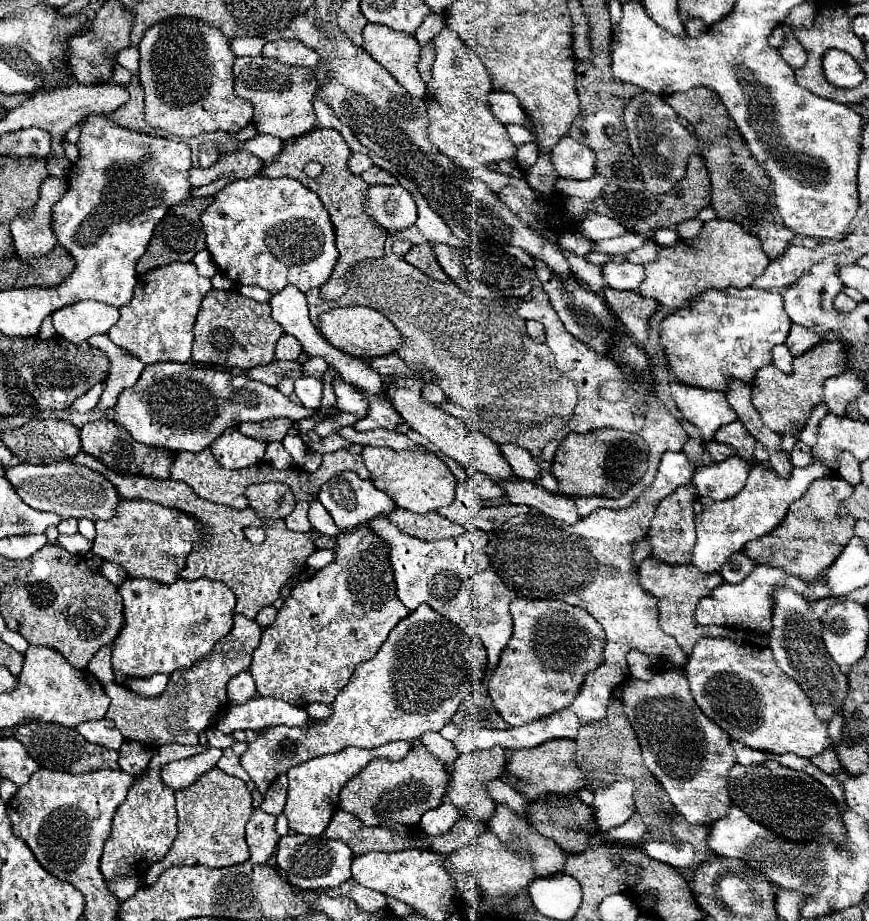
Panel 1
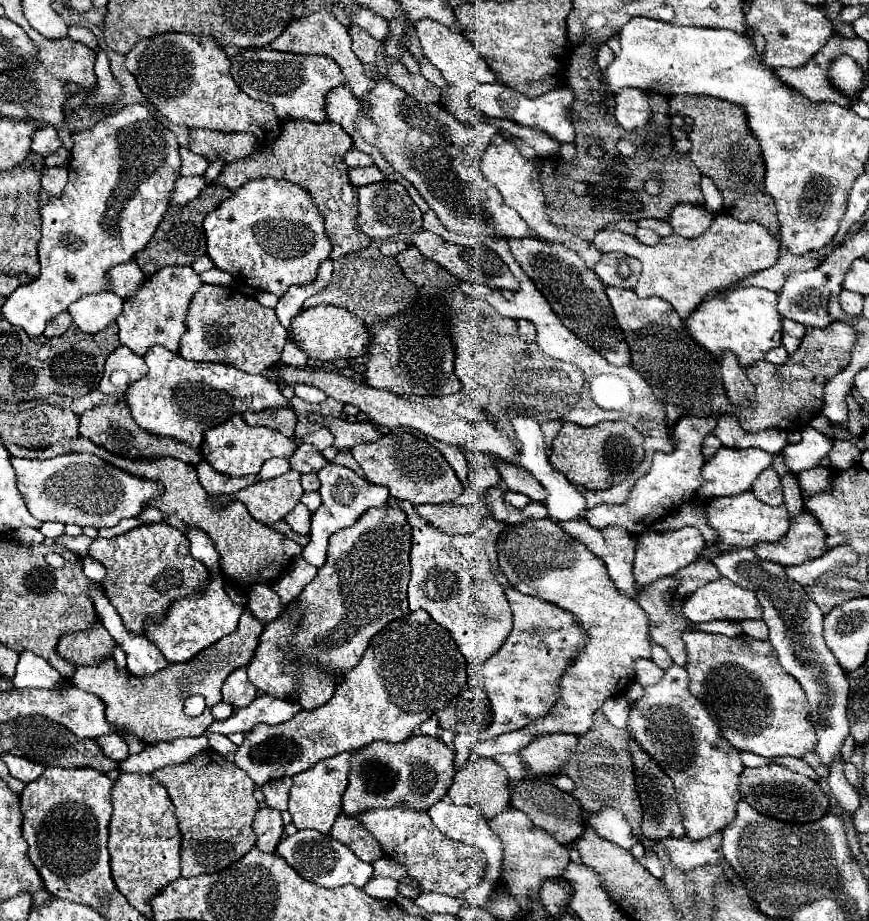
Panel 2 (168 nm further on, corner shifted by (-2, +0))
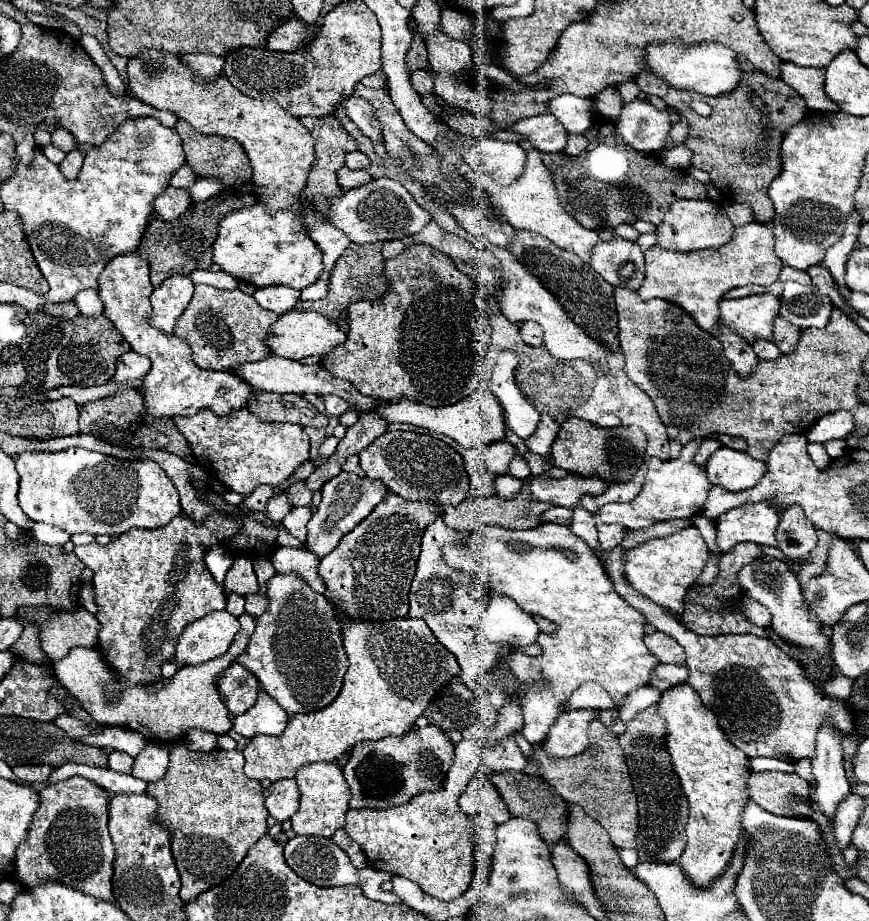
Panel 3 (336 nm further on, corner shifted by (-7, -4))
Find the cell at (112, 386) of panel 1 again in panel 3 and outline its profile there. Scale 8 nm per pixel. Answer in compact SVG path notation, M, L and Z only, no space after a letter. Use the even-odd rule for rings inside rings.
M128 351L116 361L114 381L124 385L124 383L130 383L134 379L142 379L148 371L150 371L150 359L142 357L136 351Z

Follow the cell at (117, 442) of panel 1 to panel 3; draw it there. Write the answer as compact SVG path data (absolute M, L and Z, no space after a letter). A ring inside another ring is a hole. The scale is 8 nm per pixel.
M122 389L112 397L104 397L98 401L90 401L80 409L80 433L94 435L112 445L128 445L128 447L156 447L168 453L182 457L188 463L194 463L192 449L184 435L174 427L174 421L168 417L152 417L144 409L144 397L138 389Z

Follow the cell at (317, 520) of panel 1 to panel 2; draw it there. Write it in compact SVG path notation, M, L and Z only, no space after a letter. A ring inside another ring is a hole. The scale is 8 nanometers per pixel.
M309 491L309 493L305 493L305 495L301 497L301 503L307 505L307 509L309 509L311 513L315 513L315 511L319 509L319 505L321 505L321 495L319 495L319 491Z

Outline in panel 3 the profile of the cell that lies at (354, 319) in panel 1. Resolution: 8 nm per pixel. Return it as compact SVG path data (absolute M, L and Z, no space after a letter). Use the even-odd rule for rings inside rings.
M292 309L276 319L276 323L272 325L272 333L268 333L266 337L266 345L274 355L300 361L310 355L328 355L334 347L344 343L344 339L346 339L346 333L342 333L338 325L330 323L330 319L326 319L324 315Z

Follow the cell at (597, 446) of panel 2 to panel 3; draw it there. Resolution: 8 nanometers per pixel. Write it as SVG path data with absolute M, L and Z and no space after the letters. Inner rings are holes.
M570 417L562 423L554 443L552 443L552 461L556 467L576 473L576 475L598 475L608 483L620 483L628 481L638 467L644 461L644 449L646 449L646 435L640 427L598 427L590 421L584 421L580 417Z

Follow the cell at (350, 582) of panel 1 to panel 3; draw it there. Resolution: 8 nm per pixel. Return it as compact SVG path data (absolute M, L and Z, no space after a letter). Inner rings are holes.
M388 491L384 501L320 561L318 573L324 577L330 603L338 611L344 609L356 619L376 621L406 617L408 591L420 555L420 539L428 523L432 523L440 513L440 505L404 501Z

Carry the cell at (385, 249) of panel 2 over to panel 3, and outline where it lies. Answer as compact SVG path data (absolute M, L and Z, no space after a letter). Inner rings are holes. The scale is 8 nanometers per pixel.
M384 241L384 243L382 243L380 253L384 255L384 259L390 259L390 257L400 255L404 249L406 249L406 247L404 247L404 243L402 243L402 241Z

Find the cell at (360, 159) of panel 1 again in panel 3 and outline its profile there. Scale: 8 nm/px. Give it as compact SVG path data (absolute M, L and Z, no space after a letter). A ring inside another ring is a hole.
M352 151L346 155L346 167L348 169L366 169L370 165L370 159L362 151Z

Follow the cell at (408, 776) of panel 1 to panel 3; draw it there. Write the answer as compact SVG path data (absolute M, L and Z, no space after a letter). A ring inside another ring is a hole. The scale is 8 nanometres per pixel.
M428 725L424 729L414 727L400 737L362 741L352 749L350 761L342 767L342 773L352 793L350 807L388 809L410 801L414 795L422 791L434 791L446 781L452 757L454 757L454 745L448 739L448 735L436 725Z

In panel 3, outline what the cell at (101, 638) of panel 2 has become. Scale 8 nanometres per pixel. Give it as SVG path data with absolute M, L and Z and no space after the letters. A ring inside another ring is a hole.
M28 607L28 609L20 609L18 611L20 619L26 619L30 623L36 623L40 627L40 645L44 649L44 653L48 655L50 661L60 661L72 647L96 647L98 643L98 629L100 623L98 619L88 613L86 609L52 609L52 607Z

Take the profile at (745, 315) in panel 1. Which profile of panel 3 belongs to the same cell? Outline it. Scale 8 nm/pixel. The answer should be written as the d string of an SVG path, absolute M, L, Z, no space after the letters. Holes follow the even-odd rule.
M750 295L742 299L720 301L720 321L732 327L740 337L752 343L756 337L772 339L772 323L780 301L774 295Z

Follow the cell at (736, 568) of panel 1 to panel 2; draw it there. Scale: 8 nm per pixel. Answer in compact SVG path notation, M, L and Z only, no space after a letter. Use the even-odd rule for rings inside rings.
M737 549L737 551L731 551L731 553L723 553L717 559L713 559L713 565L719 569L719 573L723 577L733 581L735 585L747 587L747 589L751 589L751 591L755 591L759 595L759 601L763 605L763 621L769 627L769 643L777 651L781 667L799 681L799 685L803 687L803 691L805 691L805 695L809 699L811 723L813 723L817 739L819 739L819 743L815 747L815 753L819 755L823 765L829 765L839 755L843 739L849 735L849 721L847 721L849 681L847 681L845 671L837 663L835 655L829 651L829 647L825 645L825 641L821 637L821 633L823 633L823 613L821 613L821 609L809 599L809 595L805 593L805 589L799 583L791 581L785 575L785 567L783 565L777 565L773 561L765 561L765 559L757 557L753 553L753 549Z

